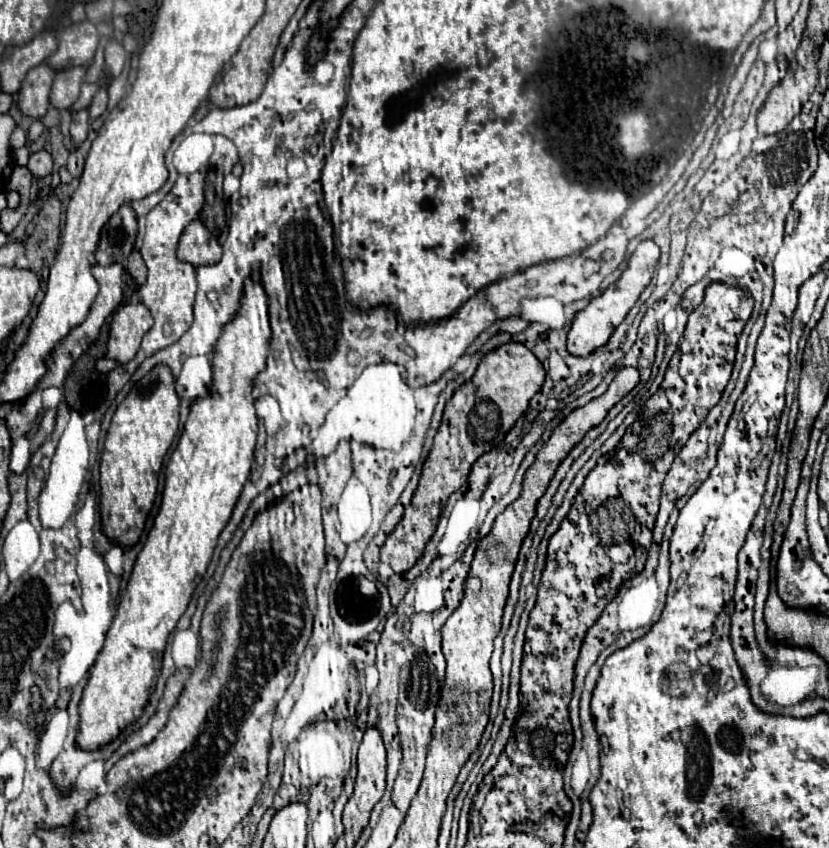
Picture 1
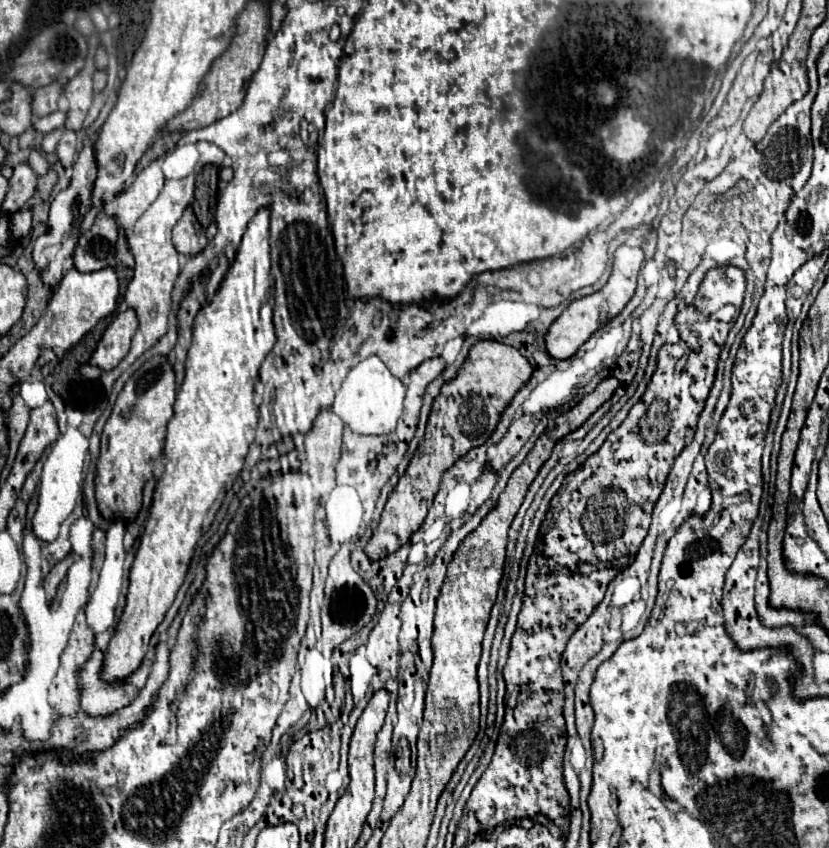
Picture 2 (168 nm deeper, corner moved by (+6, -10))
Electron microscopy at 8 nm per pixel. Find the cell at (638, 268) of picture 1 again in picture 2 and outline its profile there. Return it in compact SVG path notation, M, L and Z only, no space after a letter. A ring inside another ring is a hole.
M620 245L614 251L614 263L612 263L612 273L610 279L606 281L606 285L592 293L586 295L582 299L572 301L562 313L560 317L550 325L548 333L546 333L546 349L554 359L570 359L576 349L600 327L604 327L604 323L608 323L612 317L616 317L624 305L630 301L630 297L636 291L636 279L638 279L638 271L640 265L644 261L644 253L638 247L628 247L628 245Z

